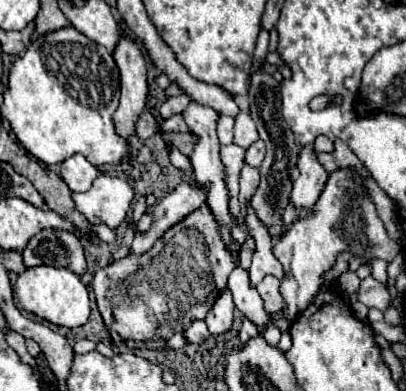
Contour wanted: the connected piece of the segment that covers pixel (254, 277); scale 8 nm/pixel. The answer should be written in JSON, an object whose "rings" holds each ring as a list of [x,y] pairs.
{"rings":[[[247,207],[247,225],[251,229],[251,235],[255,237],[255,243],[257,243],[249,270],[251,285],[257,285],[264,276],[269,274],[282,279],[285,269],[272,254],[273,243],[269,241],[269,233],[267,233],[265,225],[261,225],[261,221],[257,219],[257,215],[253,213],[251,207]]]}

